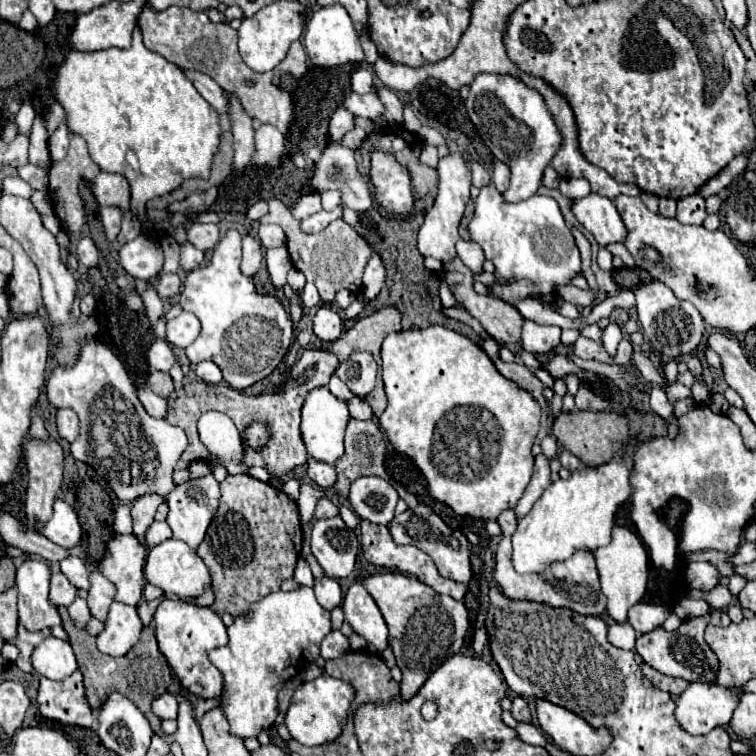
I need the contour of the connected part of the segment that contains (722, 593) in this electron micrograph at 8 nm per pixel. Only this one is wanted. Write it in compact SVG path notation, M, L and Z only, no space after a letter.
M718 585L714 591L710 591L710 593L706 595L706 601L708 601L714 609L724 609L724 607L730 605L732 593L730 593L724 585Z

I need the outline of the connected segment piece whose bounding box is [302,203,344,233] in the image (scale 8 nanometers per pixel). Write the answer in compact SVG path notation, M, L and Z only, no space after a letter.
M340 203L334 211L320 211L320 213L314 213L314 215L310 215L308 219L302 219L302 229L304 231L308 231L308 233L318 233L318 231L322 231L328 223L332 223L334 219L338 219L338 217L342 217L342 213L344 213L344 205Z

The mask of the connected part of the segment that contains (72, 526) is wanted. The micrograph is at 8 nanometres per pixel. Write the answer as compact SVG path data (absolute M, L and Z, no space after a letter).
M58 497L54 501L52 517L48 521L34 521L34 527L40 535L44 535L46 539L50 539L52 543L62 545L62 547L78 545L82 539L82 529L80 529L78 517L76 517L74 509L62 497Z

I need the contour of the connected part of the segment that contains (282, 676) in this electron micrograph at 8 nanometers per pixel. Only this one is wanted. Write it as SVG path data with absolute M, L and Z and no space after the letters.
M304 585L288 593L270 593L252 605L246 617L234 619L228 627L228 645L210 655L210 661L224 675L226 701L222 711L230 721L232 735L256 737L274 723L278 689L320 655L320 643L330 631L330 611L316 601L312 587Z

